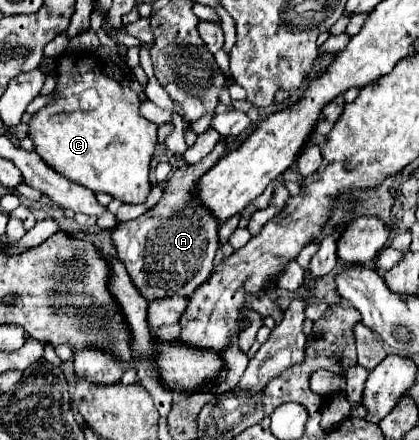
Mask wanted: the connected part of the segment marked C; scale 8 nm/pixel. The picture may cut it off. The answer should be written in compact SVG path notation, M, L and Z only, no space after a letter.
M84 50L58 56L54 100L32 114L28 136L42 160L68 180L92 192L108 192L126 204L142 204L152 188L148 172L156 148L156 126L138 114L140 98L132 88L106 76L100 66L82 72L82 68L92 66L86 62L100 60Z

